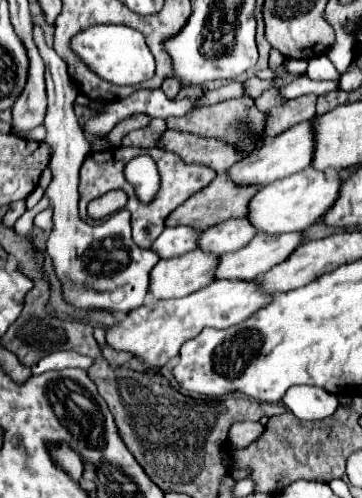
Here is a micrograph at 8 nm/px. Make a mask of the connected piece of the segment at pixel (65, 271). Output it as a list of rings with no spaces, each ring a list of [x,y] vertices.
[[[33,23],[33,41],[45,61],[45,79],[47,79],[47,97],[49,111],[45,117],[47,137],[45,143],[53,147],[53,159],[49,169],[53,181],[45,191],[51,197],[53,205],[53,231],[47,239],[47,253],[53,259],[55,273],[65,283],[65,297],[79,309],[109,309],[113,313],[129,313],[143,305],[143,299],[149,291],[149,273],[157,265],[159,255],[153,249],[141,249],[131,239],[129,213],[125,209],[113,213],[103,225],[89,225],[79,219],[77,211],[77,185],[79,169],[91,153],[91,143],[85,139],[79,121],[73,113],[73,103],[77,89],[69,79],[65,61],[55,53],[53,47],[45,43],[43,29]]]

